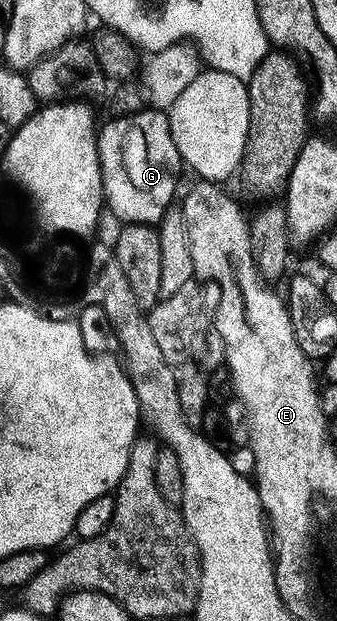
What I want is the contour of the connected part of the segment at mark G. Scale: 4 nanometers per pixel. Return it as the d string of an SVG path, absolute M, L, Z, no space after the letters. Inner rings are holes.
M145 107L138 113L116 115L111 119L113 121L108 121L105 125L103 122L99 126L96 138L107 212L112 212L120 223L155 226L156 221L162 220L164 212L171 207L172 200L175 197L177 200L176 184L180 181L180 169L182 170L182 160L171 134L168 113Z

